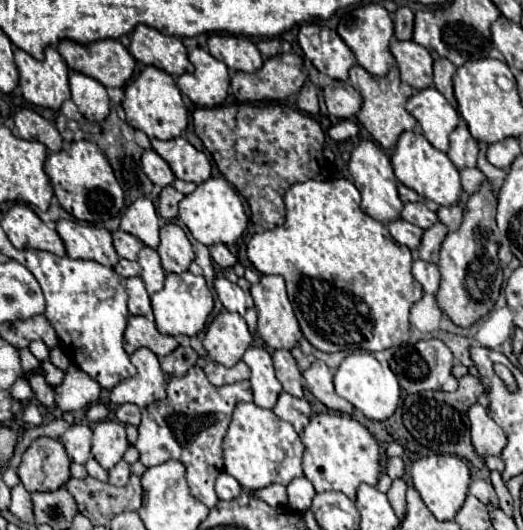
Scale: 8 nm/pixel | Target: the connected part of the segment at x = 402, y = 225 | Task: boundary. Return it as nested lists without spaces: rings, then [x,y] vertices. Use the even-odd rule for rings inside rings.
[[[402,218],[390,222],[390,224],[388,224],[388,230],[390,230],[392,238],[394,238],[400,246],[406,246],[406,248],[410,248],[410,250],[416,250],[416,248],[420,246],[420,240],[422,240],[422,234],[424,234],[422,228],[414,226],[414,224],[410,224],[410,222],[402,220]]]

